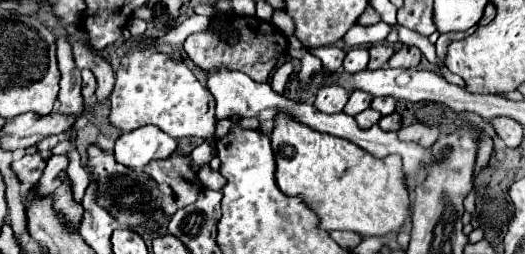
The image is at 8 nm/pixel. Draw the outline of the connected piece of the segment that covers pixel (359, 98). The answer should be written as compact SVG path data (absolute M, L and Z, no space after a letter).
M355 89L355 93L349 95L349 101L347 101L347 105L345 105L343 111L345 111L347 115L357 115L357 113L369 109L371 101L373 101L373 97L371 97L369 93L365 93L365 91L357 91L357 89Z

